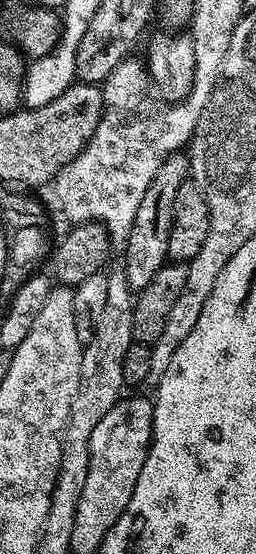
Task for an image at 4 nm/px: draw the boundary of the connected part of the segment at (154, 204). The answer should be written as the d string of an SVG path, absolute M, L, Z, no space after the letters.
M184 153L169 154L163 164L159 164L159 172L151 176L151 184L147 184L147 192L143 192L143 200L139 200L139 212L135 212L135 220L131 224L129 238L123 243L125 250L125 267L123 273L130 290L140 292L151 284L155 272L167 265L169 249L167 240L171 240L171 228L175 216L175 196L179 196L179 188L190 177L189 159Z

